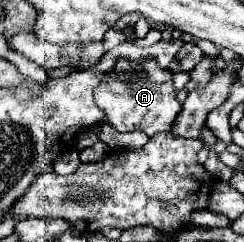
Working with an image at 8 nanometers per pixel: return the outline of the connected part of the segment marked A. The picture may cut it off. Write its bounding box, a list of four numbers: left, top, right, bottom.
[95,59,181,137]

